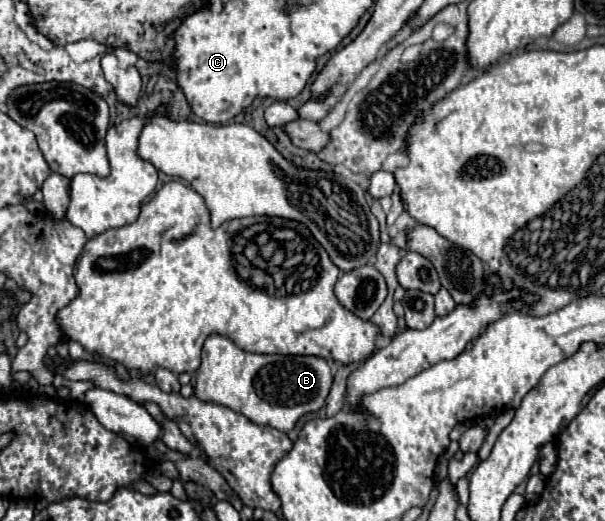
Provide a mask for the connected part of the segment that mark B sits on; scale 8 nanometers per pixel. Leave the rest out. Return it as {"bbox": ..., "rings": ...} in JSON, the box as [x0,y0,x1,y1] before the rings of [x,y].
{"bbox":[195,333,333,433],"rings":[[[219,333],[207,337],[201,357],[195,379],[197,399],[229,407],[255,425],[275,427],[283,433],[291,431],[305,413],[321,409],[333,383],[329,363],[321,357],[257,355],[239,349],[229,337]]]}

